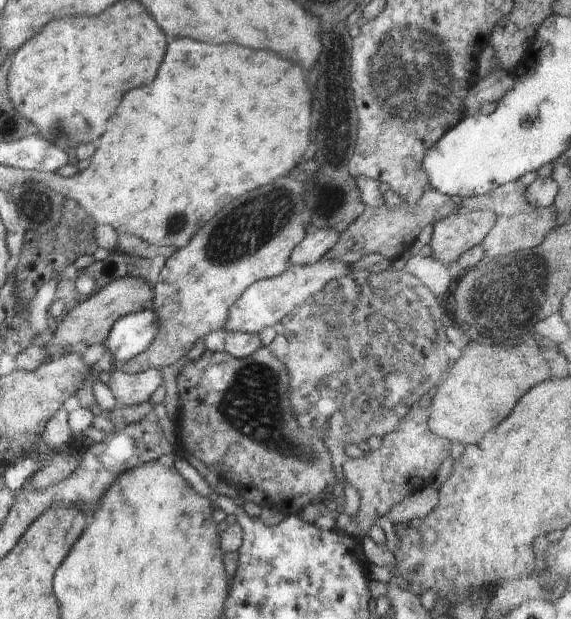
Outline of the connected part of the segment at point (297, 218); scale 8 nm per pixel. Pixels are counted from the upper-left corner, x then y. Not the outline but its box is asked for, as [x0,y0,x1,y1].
[121,160,317,374]

